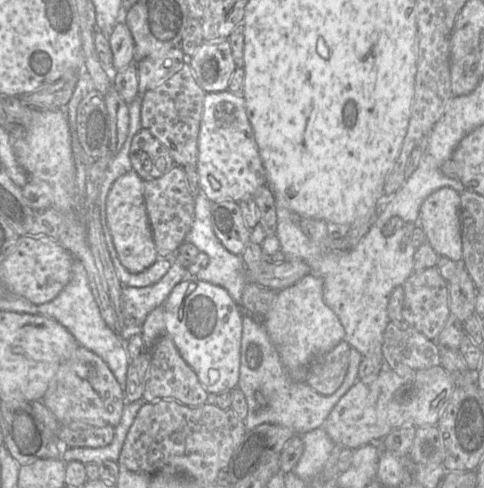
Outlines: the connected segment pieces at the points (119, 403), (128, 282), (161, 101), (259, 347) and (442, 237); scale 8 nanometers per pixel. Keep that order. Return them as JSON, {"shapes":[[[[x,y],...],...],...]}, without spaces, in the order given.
{"shapes":[[[[79,345],[72,356],[59,367],[42,402],[61,425],[71,429],[81,429],[115,427],[121,420],[126,399],[124,388],[103,359]]],[[[99,207],[99,209],[100,222],[105,237],[106,246],[121,284],[127,287],[146,287],[158,282],[170,269],[171,261],[167,259],[157,259],[146,270],[137,274],[130,273],[116,258],[114,245],[109,237],[107,228],[105,207]]],[[[185,64],[164,83],[142,96],[142,128],[148,130],[168,149],[179,167],[197,164],[198,135],[206,94],[197,84],[190,65]]],[[[243,313],[237,386],[244,393],[248,405],[248,413],[243,420],[246,429],[250,430],[266,423],[279,424],[291,428],[296,435],[303,435],[323,427],[334,406],[358,380],[358,368],[362,358],[356,349],[351,348],[348,370],[341,386],[332,395],[321,395],[306,381],[296,382],[291,379],[264,328],[263,321]]],[[[442,187],[430,194],[420,208],[421,227],[435,252],[453,261],[462,260],[461,194]]]]}

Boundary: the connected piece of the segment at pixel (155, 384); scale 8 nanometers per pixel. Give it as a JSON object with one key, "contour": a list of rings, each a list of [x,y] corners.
{"contour":[[[166,333],[157,340],[150,355],[151,362],[142,400],[146,403],[158,400],[177,401],[193,407],[205,404],[208,392],[202,387],[195,371],[184,361],[174,342]]]}

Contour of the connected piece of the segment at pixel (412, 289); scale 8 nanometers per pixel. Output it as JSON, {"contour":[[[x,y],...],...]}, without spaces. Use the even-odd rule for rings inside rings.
{"contour":[[[432,267],[419,273],[413,272],[401,286],[404,293],[401,308],[402,321],[428,339],[435,340],[450,316],[447,281],[436,267]]]}

